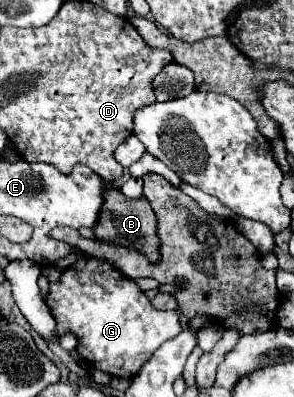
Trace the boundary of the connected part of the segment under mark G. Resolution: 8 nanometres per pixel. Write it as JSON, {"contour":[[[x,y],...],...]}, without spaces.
{"contour":[[[79,249],[71,253],[77,257],[75,263],[67,273],[61,273],[59,281],[51,283],[51,291],[47,291],[45,299],[51,315],[55,315],[55,323],[59,323],[57,339],[65,333],[73,333],[83,361],[111,377],[131,379],[165,341],[183,331],[179,313],[151,307],[151,301],[139,285],[121,271],[115,271],[115,267],[103,263],[103,259],[95,259]]]}

